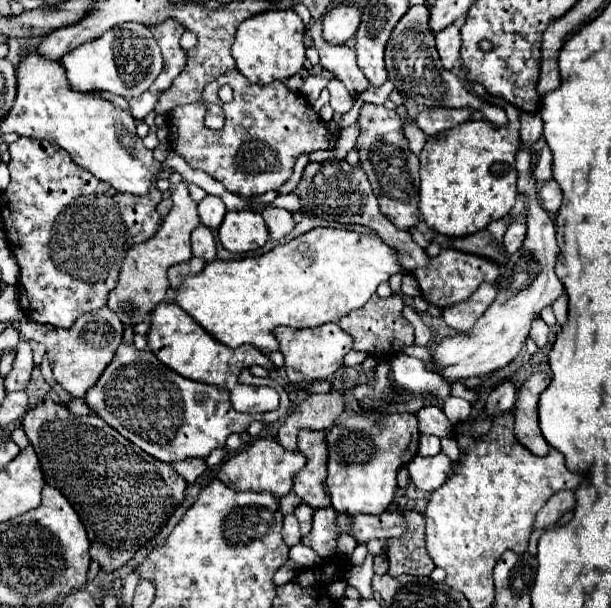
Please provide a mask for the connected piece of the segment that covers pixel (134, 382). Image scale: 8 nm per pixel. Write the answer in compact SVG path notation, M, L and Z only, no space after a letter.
M122 342L114 354L114 360L108 364L90 392L86 392L84 402L98 418L102 418L138 448L162 462L176 464L192 456L206 458L210 450L222 448L226 444L226 438L232 434L232 430L242 434L254 420L276 422L288 414L290 398L276 380L258 378L248 368L244 368L240 372L240 382L274 388L280 394L278 410L262 414L240 414L232 408L226 390L184 378L162 364L154 352L138 350L134 344Z

